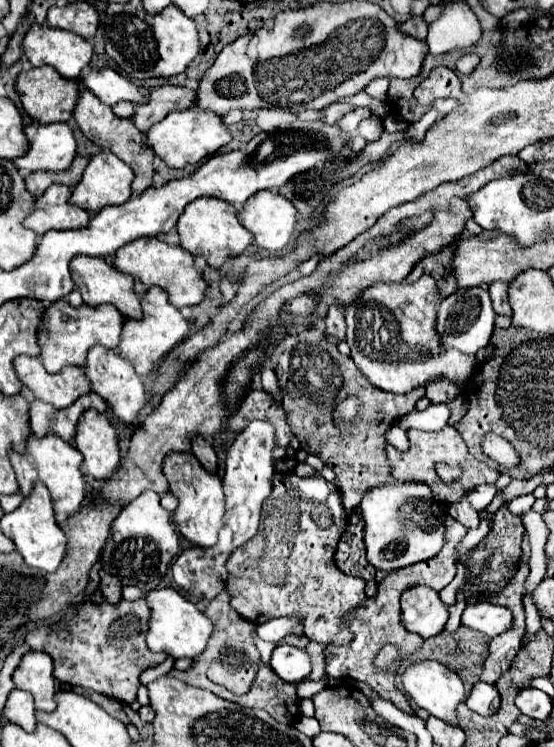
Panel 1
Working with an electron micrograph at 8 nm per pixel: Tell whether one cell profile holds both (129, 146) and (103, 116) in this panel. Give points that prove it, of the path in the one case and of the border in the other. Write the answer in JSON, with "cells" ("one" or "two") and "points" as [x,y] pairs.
{"cells":"one","points":[[114,133]]}

